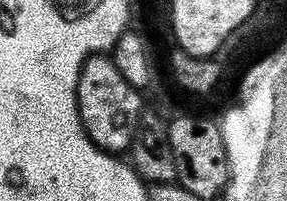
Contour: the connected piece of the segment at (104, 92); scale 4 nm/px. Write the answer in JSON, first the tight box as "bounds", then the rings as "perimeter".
{"bounds":[77,54,143,153],"perimeter":[[[108,54],[90,55],[85,60],[77,82],[77,108],[85,132],[96,147],[110,153],[125,153],[130,150],[138,120],[143,112],[141,95],[142,92],[138,88],[123,81],[123,73],[115,69]]]}

